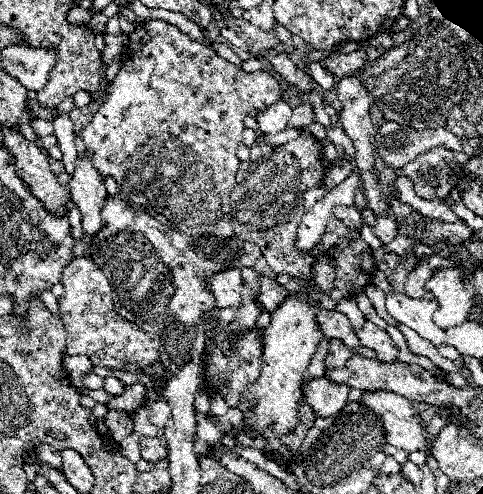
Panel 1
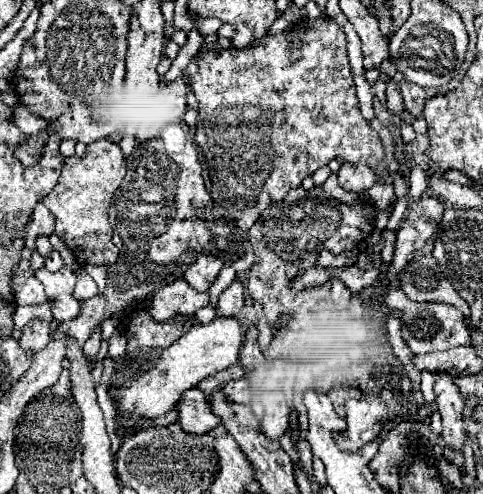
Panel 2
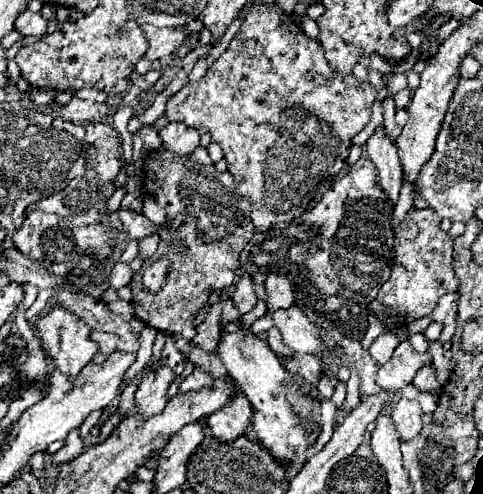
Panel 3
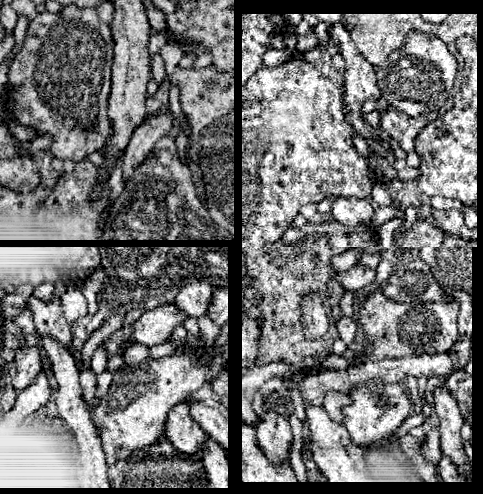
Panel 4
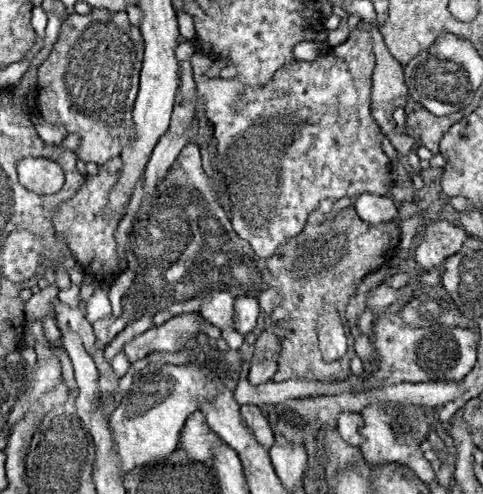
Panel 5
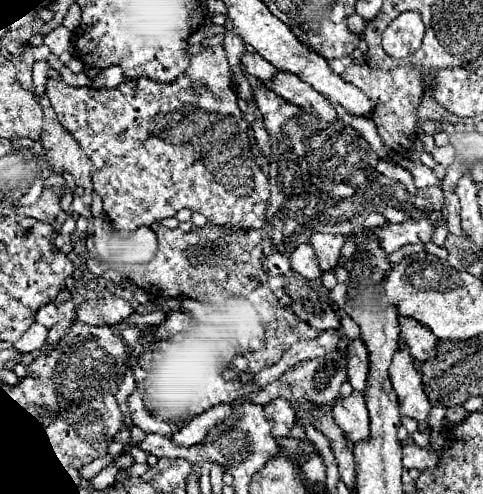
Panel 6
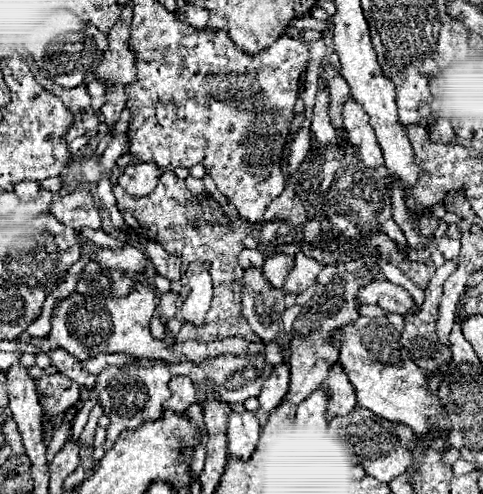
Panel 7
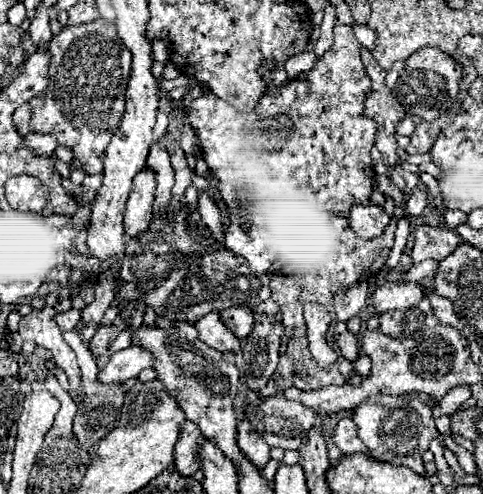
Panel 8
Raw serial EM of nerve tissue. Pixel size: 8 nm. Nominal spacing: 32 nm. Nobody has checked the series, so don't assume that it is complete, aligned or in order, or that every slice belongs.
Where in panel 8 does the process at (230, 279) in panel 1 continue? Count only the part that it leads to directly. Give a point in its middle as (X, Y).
(212, 331)

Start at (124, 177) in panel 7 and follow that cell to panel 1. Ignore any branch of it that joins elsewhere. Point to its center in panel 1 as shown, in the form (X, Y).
(274, 119)

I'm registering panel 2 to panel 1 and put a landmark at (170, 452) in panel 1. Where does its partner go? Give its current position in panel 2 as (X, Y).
(48, 345)

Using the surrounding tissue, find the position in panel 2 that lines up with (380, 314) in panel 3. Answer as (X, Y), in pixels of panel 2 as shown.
(101, 255)

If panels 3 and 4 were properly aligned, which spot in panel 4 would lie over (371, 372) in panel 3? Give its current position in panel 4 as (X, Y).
(76, 333)

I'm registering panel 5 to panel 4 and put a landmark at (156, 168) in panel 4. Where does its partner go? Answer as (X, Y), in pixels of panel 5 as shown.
(180, 175)

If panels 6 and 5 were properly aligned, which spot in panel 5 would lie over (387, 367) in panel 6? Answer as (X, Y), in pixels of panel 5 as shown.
(234, 446)

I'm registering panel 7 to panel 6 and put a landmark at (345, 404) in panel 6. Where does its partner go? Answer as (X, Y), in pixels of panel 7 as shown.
(243, 414)

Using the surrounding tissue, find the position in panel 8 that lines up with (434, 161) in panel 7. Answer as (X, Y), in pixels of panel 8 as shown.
(72, 230)

